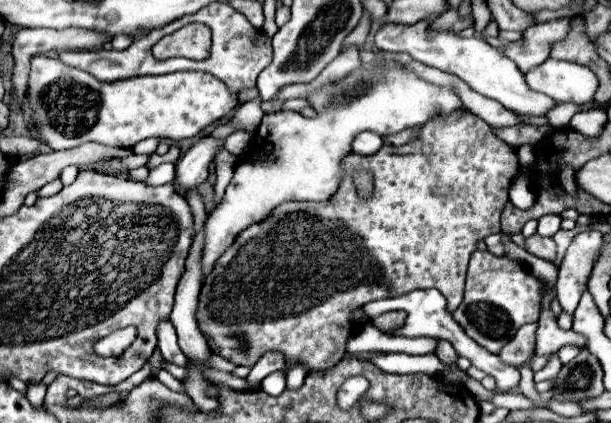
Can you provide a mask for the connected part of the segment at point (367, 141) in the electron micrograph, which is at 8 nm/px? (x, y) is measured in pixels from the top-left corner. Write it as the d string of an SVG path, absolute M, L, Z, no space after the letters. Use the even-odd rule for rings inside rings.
M367 130L367 132L361 132L353 142L351 142L351 148L353 148L353 152L359 152L359 154L373 154L373 152L377 152L379 148L383 146L383 138L377 134L377 132L371 132L371 130Z

